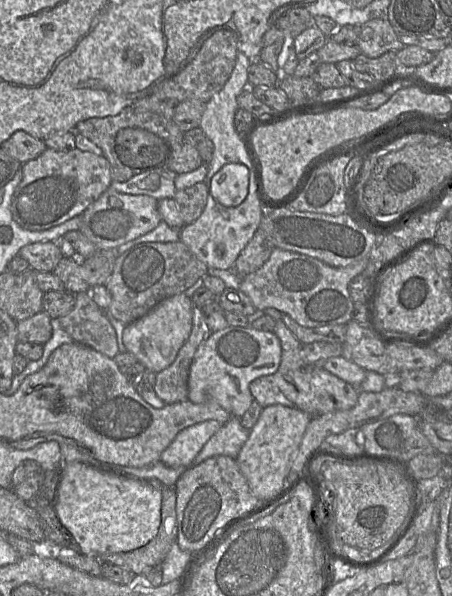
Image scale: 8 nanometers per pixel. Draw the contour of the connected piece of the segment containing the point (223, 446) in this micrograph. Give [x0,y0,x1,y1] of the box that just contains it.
[191,417,250,467]

